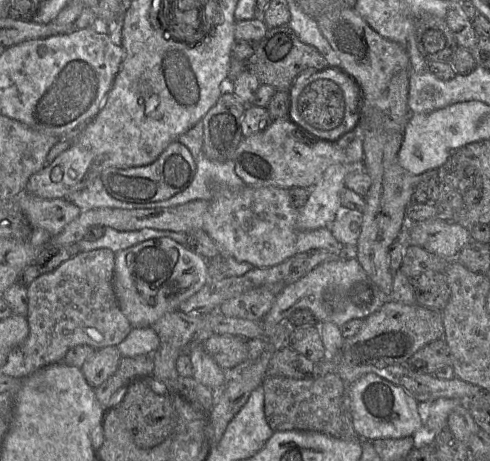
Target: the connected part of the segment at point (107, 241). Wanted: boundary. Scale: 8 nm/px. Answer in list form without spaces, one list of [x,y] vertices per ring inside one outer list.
[[[106,227],[104,235],[96,241],[81,240],[78,242],[81,252],[108,248],[114,253],[129,248],[148,239],[169,237],[182,245],[187,245],[187,233],[170,230],[157,230],[153,228],[142,228],[133,231],[118,231]]]

